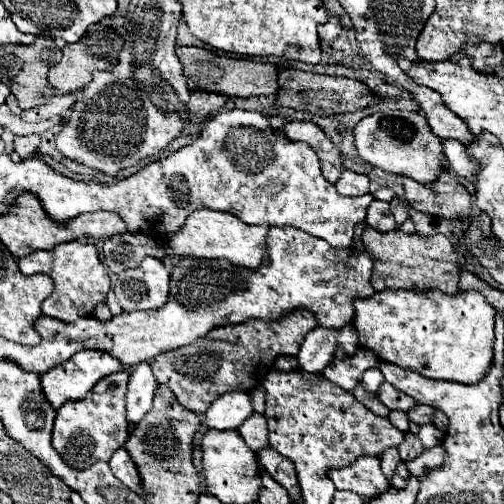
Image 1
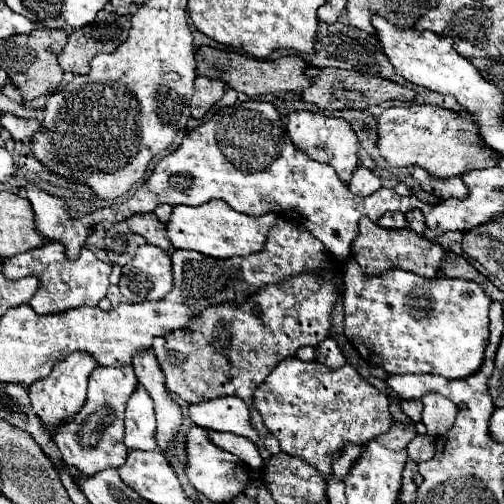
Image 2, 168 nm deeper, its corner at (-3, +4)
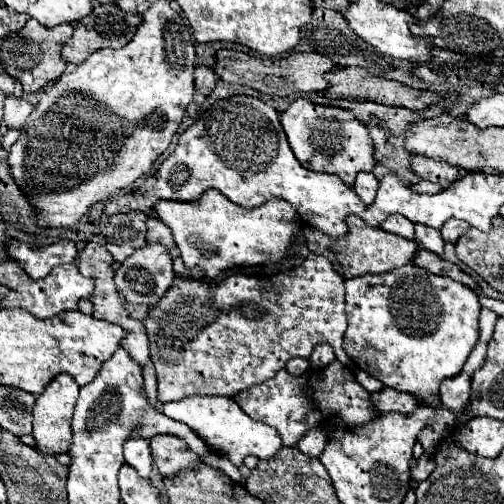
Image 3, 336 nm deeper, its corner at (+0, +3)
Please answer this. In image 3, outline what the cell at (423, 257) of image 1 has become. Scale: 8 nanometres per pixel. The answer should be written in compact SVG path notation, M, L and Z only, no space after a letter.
M350 214L346 218L346 224L348 224L348 232L342 238L330 238L328 234L324 234L312 226L304 230L304 236L308 240L308 244L306 244L308 250L312 254L328 258L330 264L336 268L336 272L340 272L340 276L344 280L354 278L354 276L362 276L366 272L380 274L380 272L390 272L394 268L400 268L400 266L412 262L414 252L418 250L416 242L404 240L404 238L390 234L390 232L384 232L382 228L372 228L354 214Z

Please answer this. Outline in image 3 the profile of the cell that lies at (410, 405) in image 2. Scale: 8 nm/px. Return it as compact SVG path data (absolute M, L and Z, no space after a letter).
M382 388L372 394L372 404L376 404L376 412L388 414L388 412L402 412L410 414L416 410L416 398L412 394L396 392L392 388Z

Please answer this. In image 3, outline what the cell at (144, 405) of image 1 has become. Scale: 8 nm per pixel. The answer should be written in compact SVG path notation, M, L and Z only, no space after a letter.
M130 438L124 444L124 460L138 472L138 476L150 478L152 456L150 456L150 446L144 438Z

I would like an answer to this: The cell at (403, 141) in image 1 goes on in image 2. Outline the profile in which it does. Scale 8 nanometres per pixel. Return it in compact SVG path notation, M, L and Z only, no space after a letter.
M435 105L389 107L377 119L377 151L393 167L423 167L435 177L455 177L471 169L497 165L497 157L481 141L469 115L457 115Z

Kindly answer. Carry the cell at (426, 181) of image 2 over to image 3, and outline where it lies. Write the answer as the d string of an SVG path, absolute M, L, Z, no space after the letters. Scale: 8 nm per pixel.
M410 156L410 166L414 170L414 174L418 174L424 180L436 182L442 188L452 186L458 178L460 178L460 170L452 164L448 164L446 160L432 160L428 156Z

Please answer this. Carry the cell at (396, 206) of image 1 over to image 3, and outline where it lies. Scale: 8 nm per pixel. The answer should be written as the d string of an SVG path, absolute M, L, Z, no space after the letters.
M416 224L416 240L430 252L442 256L444 252L444 240L440 236L438 230L434 228L428 228L428 226L422 226L422 224Z

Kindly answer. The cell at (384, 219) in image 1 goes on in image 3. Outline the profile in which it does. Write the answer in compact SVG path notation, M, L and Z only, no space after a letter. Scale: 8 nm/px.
M400 214L388 216L388 218L380 224L380 228L386 230L386 232L390 232L390 234L402 236L402 238L406 238L406 240L414 240L414 224L412 224L408 218L400 216Z

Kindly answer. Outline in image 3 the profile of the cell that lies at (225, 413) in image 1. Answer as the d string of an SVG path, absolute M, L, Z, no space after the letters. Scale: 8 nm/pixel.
M194 396L184 398L178 402L166 402L162 406L162 412L178 422L184 422L188 428L192 428L210 448L216 450L216 454L228 458L234 466L242 466L242 460L246 456L256 456L260 460L274 456L282 448L280 434L272 430L268 424L262 424L258 420L252 420L246 412L240 410L240 406L232 398L222 396Z

